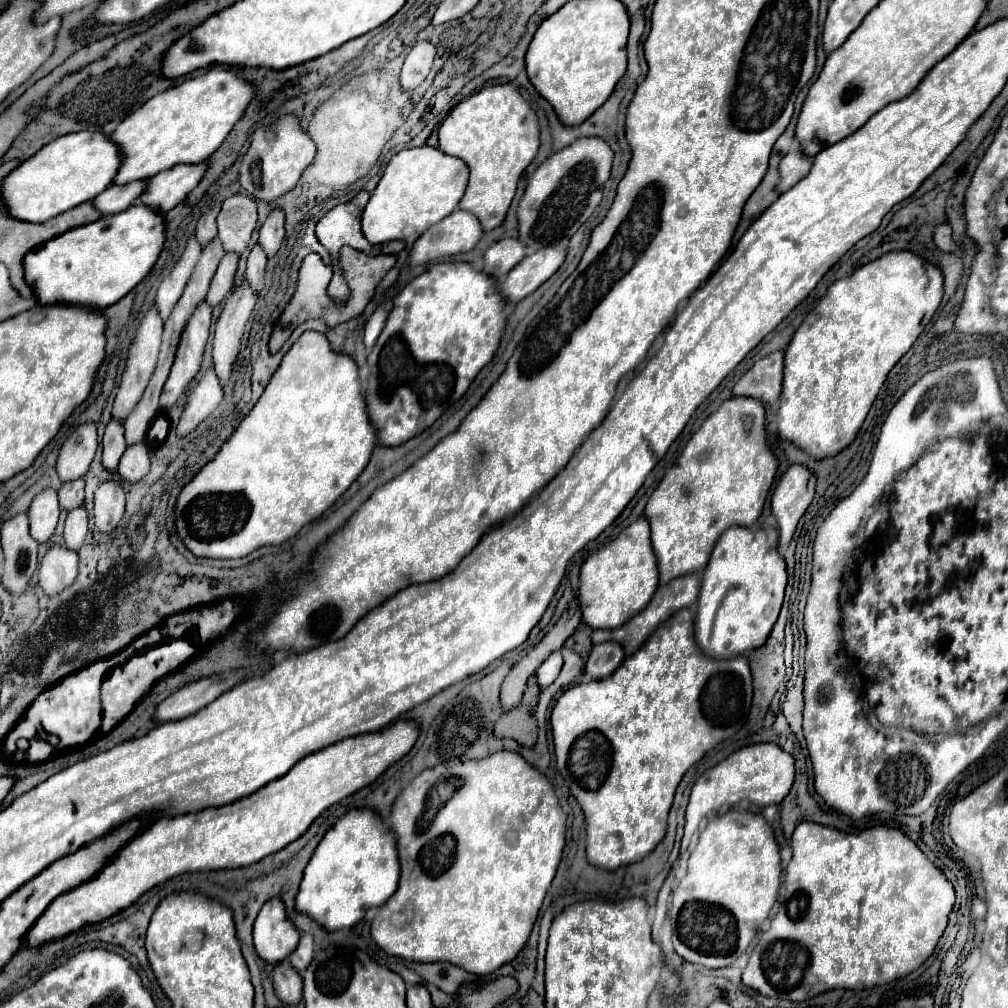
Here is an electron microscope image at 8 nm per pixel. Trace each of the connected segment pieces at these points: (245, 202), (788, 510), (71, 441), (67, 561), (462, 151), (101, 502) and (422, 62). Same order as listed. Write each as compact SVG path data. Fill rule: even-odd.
M242 195L228 197L222 203L216 223L218 239L222 241L224 251L242 255L256 229L256 201Z
M792 465L772 493L772 513L778 519L780 545L788 545L800 517L808 509L816 491L816 475L804 465Z
M86 423L80 425L62 445L60 455L58 455L58 463L56 463L56 471L62 483L70 483L74 479L86 477L90 463L94 459L96 453L96 427L94 423Z
M52 545L46 557L40 561L38 585L48 597L54 597L68 589L78 577L78 555L64 545Z
M512 83L482 87L476 95L462 99L438 129L440 149L460 157L470 167L468 189L460 209L474 213L484 231L498 227L514 199L516 185L524 169L536 157L540 147L540 125L534 109Z
M106 481L98 487L94 495L94 523L96 529L104 535L110 535L118 529L124 517L124 491L118 483Z
M418 41L412 51L408 53L402 73L400 73L400 87L404 91L416 89L430 73L432 61L436 55L436 47L430 41Z

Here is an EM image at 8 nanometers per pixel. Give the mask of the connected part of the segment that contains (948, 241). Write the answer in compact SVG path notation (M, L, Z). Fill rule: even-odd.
M942 223L934 229L934 243L938 249L942 251L950 251L950 253L962 253L962 245L954 241L952 237L952 229L948 223Z

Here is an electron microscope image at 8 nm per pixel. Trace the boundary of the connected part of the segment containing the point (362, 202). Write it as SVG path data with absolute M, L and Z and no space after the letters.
M360 191L352 201L344 205L336 205L332 211L328 211L316 225L316 237L318 241L332 253L332 259L340 257L340 249L344 245L350 245L366 255L384 255L384 253L400 253L404 251L406 243L384 243L384 245L372 245L364 237L360 229L362 211L370 199L368 191Z

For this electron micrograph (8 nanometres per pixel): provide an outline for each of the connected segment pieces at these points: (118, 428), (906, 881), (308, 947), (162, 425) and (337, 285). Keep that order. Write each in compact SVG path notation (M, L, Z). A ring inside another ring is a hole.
M112 419L112 421L106 425L102 445L104 445L104 453L102 453L102 465L104 465L108 471L112 471L112 473L114 473L114 471L118 469L118 463L120 463L122 453L126 451L124 427L122 427L122 423L120 423L120 421Z
M800 823L792 835L792 861L786 867L786 901L784 907L776 913L776 917L770 923L770 929L760 937L760 943L752 949L750 961L742 973L742 981L746 987L776 999L788 999L788 1001L804 1001L810 997L816 997L830 989L870 989L874 985L884 985L894 979L906 977L912 971L916 971L936 949L946 925L948 917L954 907L954 887L944 877L944 873L916 847L914 841L910 841L902 831L888 829L888 827L872 827L868 831L862 831L858 835L848 835L818 823Z
M302 933L298 947L288 955L288 961L292 963L292 967L296 967L300 973L310 965L312 961L312 953L314 953L314 937L312 933Z
M158 417L152 423L152 427L150 427L148 435L146 435L146 445L150 449L156 449L166 439L166 435L168 435L168 419L166 417Z
M338 261L336 265L332 263L332 267L334 267L334 277L332 277L332 281L330 281L328 295L330 295L332 299L336 299L336 301L344 301L344 299L350 295L350 289L348 289L348 285L346 285L346 281L344 281L340 261Z

